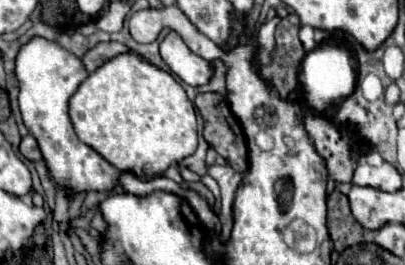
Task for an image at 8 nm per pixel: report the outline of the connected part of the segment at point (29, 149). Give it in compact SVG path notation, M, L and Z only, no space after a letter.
M31 134L21 140L19 152L21 152L27 160L41 160L41 150L39 150L39 146L37 146L37 140L35 140Z

